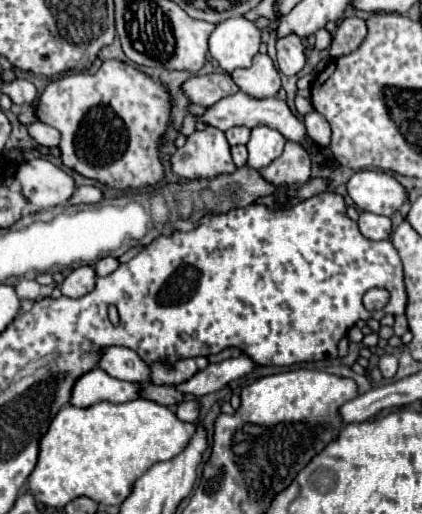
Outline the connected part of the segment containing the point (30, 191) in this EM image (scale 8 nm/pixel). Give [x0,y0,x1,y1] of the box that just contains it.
[16,158,74,210]

